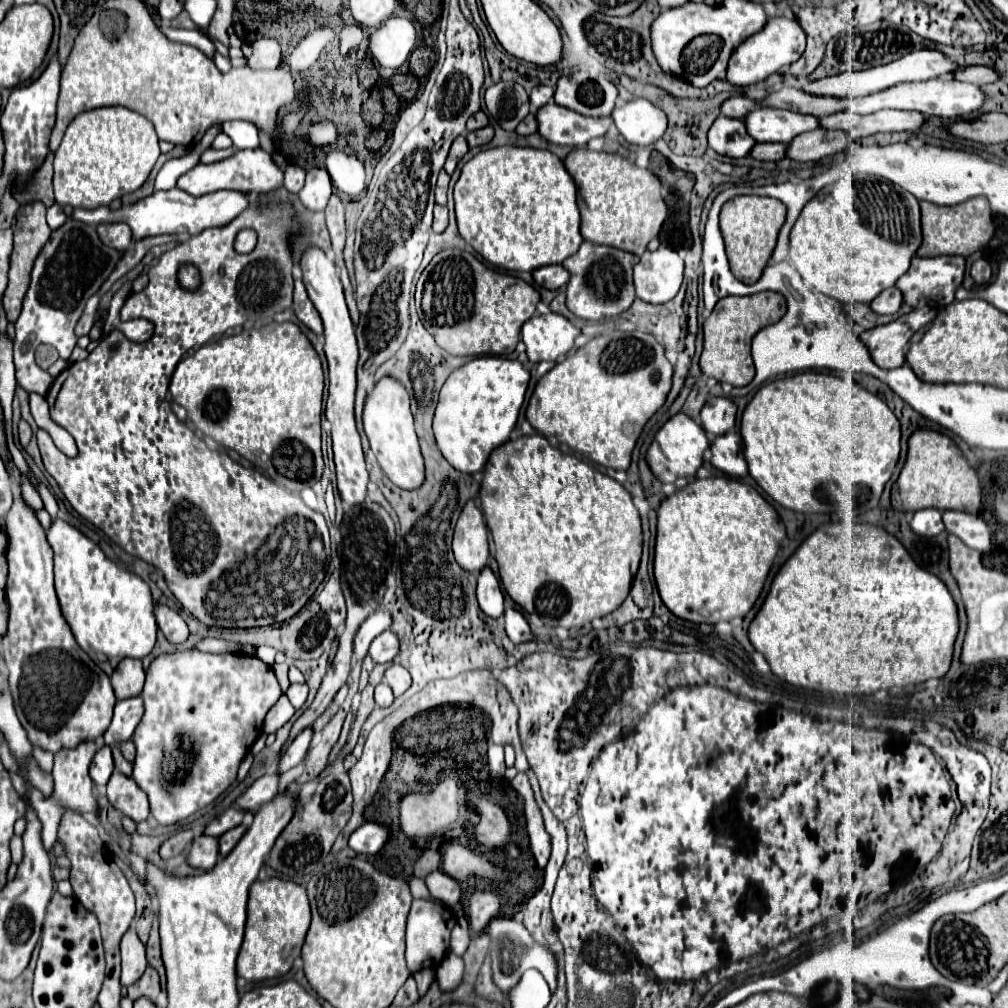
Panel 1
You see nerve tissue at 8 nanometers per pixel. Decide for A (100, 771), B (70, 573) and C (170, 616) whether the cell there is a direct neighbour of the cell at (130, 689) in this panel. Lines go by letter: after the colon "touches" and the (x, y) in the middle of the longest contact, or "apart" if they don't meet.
A: apart
B: touches (122, 659)
C: apart

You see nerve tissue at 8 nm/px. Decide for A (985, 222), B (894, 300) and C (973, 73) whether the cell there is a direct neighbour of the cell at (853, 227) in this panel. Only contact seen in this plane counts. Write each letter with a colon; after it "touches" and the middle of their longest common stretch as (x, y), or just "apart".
A: touches (920, 227)
B: touches (881, 292)
C: apart

